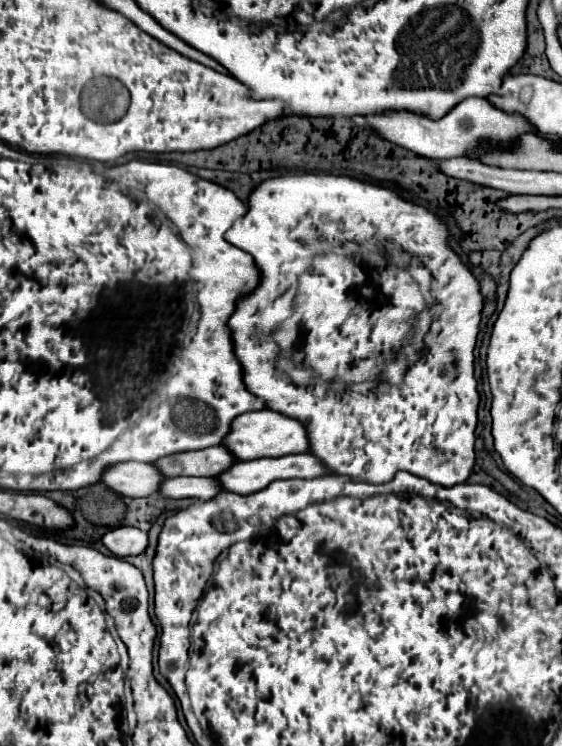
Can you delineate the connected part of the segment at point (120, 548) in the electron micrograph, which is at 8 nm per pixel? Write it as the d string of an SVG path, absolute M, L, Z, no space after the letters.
M115 527L103 535L103 545L117 557L137 555L147 547L147 533L135 527Z

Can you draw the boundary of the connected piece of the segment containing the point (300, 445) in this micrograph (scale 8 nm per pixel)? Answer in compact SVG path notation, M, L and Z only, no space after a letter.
M263 409L263 411L251 411L235 417L227 437L223 437L223 447L231 449L237 461L249 461L261 457L283 457L291 453L307 453L309 441L307 441L305 427L297 419Z

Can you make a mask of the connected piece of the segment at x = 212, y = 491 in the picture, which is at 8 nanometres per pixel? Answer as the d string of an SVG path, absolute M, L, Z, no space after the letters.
M173 477L161 481L159 495L169 499L185 499L185 497L197 497L201 501L213 499L221 491L219 483L215 479L205 477Z

